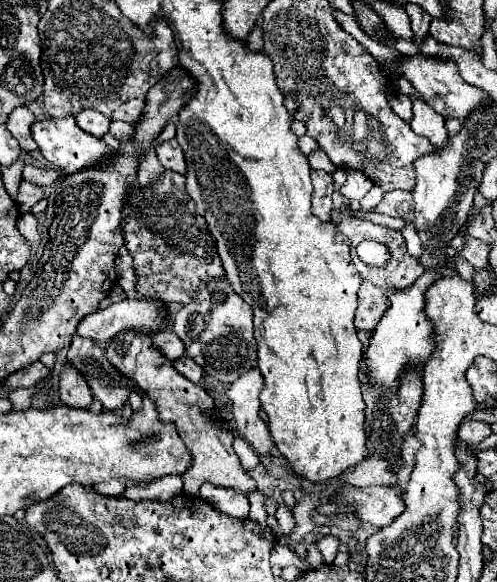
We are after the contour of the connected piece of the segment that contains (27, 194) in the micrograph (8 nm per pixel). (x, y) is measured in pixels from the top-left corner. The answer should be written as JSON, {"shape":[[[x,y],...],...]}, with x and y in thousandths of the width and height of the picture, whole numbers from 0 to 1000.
{"shape":[[[44,311],[32,349],[36,349],[36,356],[40,356],[44,366],[56,366],[60,356],[64,356],[68,349],[76,349],[85,338],[89,338],[89,332],[85,332],[85,325],[80,325],[76,318],[64,318],[64,314],[56,314],[56,311]]]}

